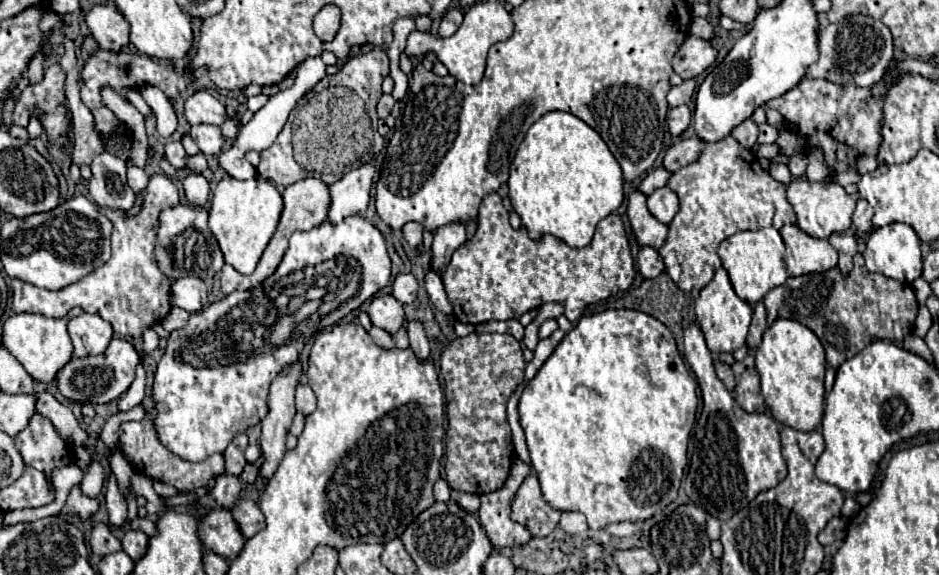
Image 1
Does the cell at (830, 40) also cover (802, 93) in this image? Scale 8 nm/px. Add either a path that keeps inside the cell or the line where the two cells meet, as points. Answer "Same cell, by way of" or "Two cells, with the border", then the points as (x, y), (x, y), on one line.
Two cells, with the border (806, 78), (828, 79), (828, 81), (841, 84), (850, 82), (851, 84), (855, 84), (855, 86), (871, 87)

